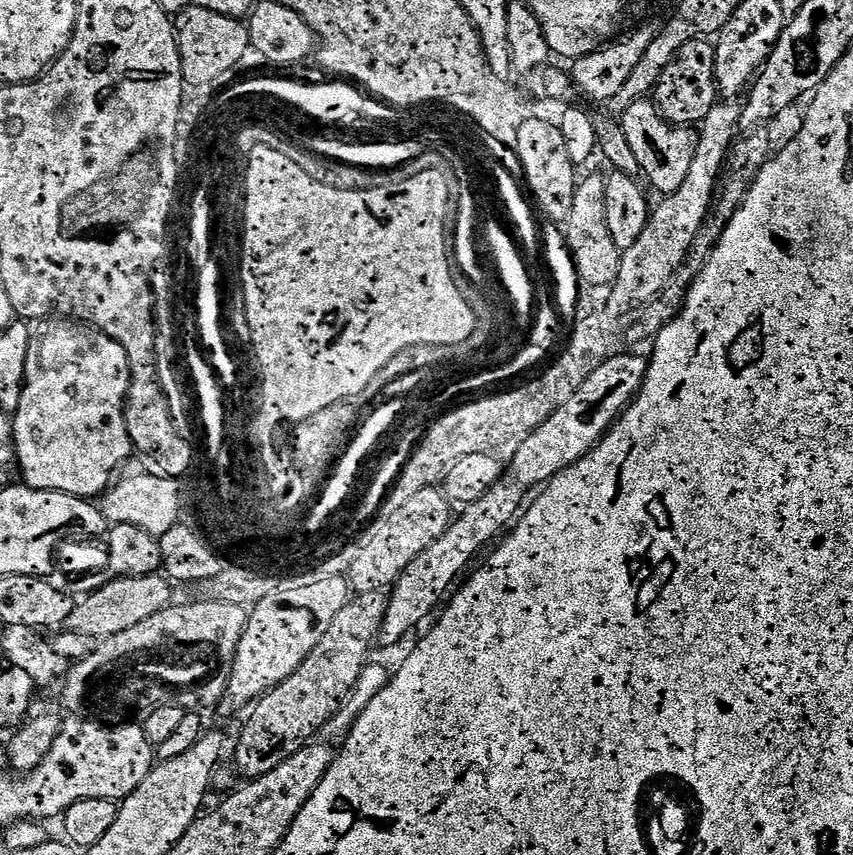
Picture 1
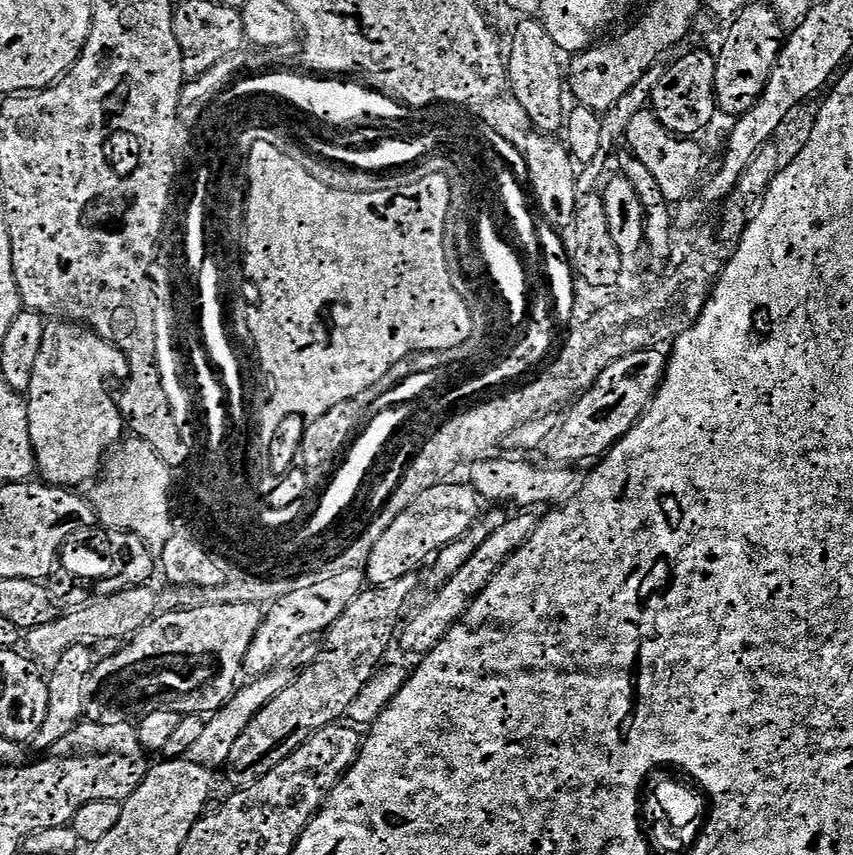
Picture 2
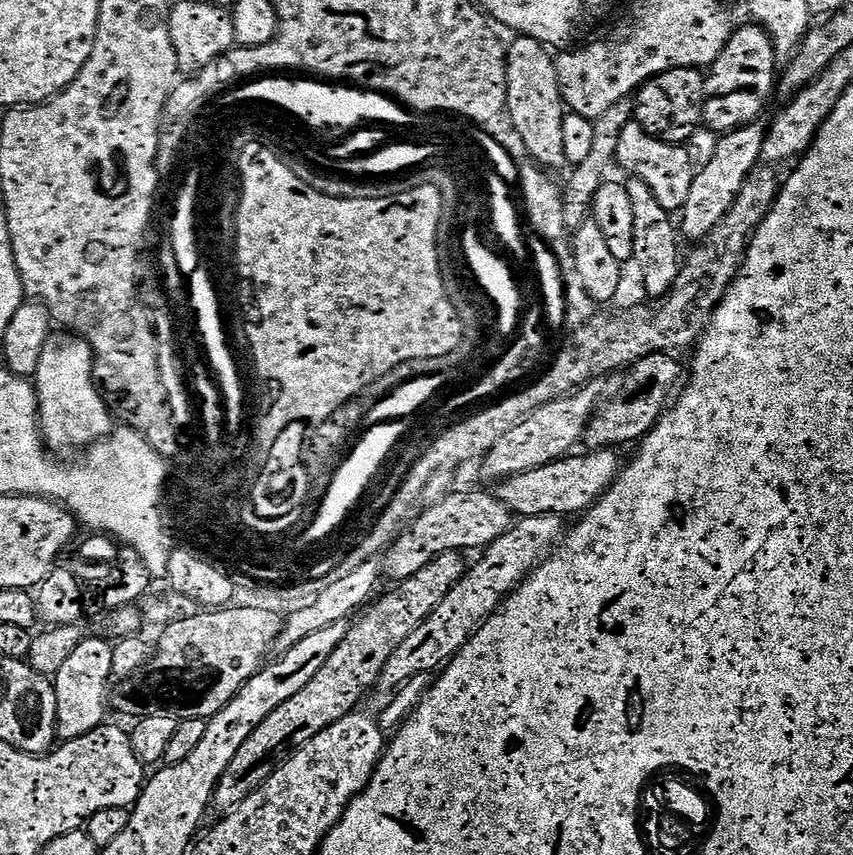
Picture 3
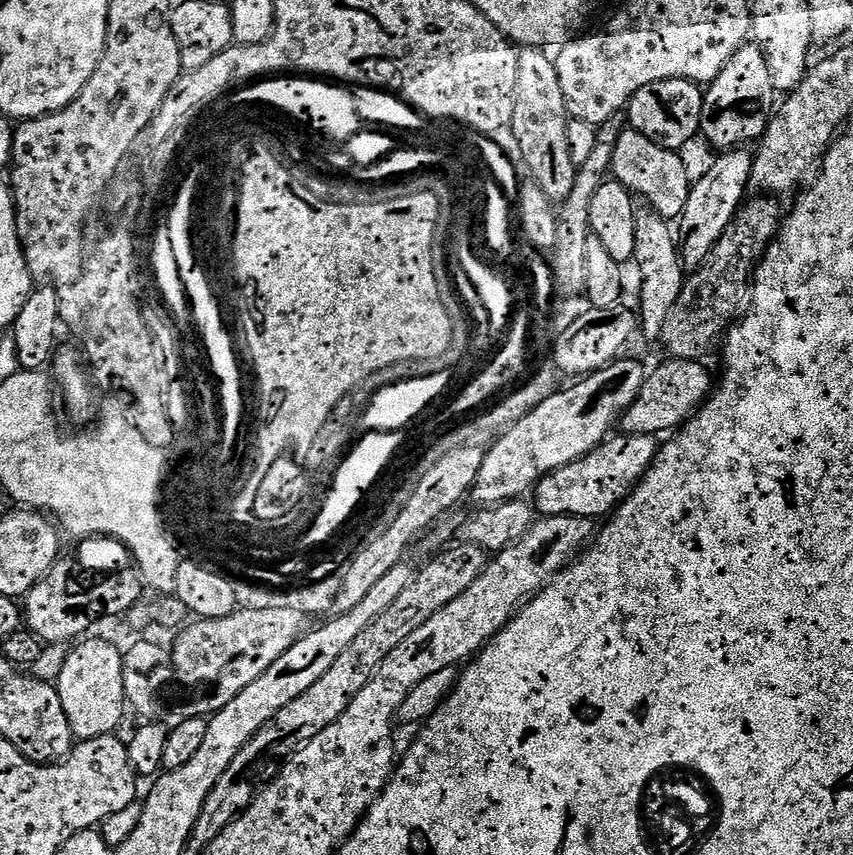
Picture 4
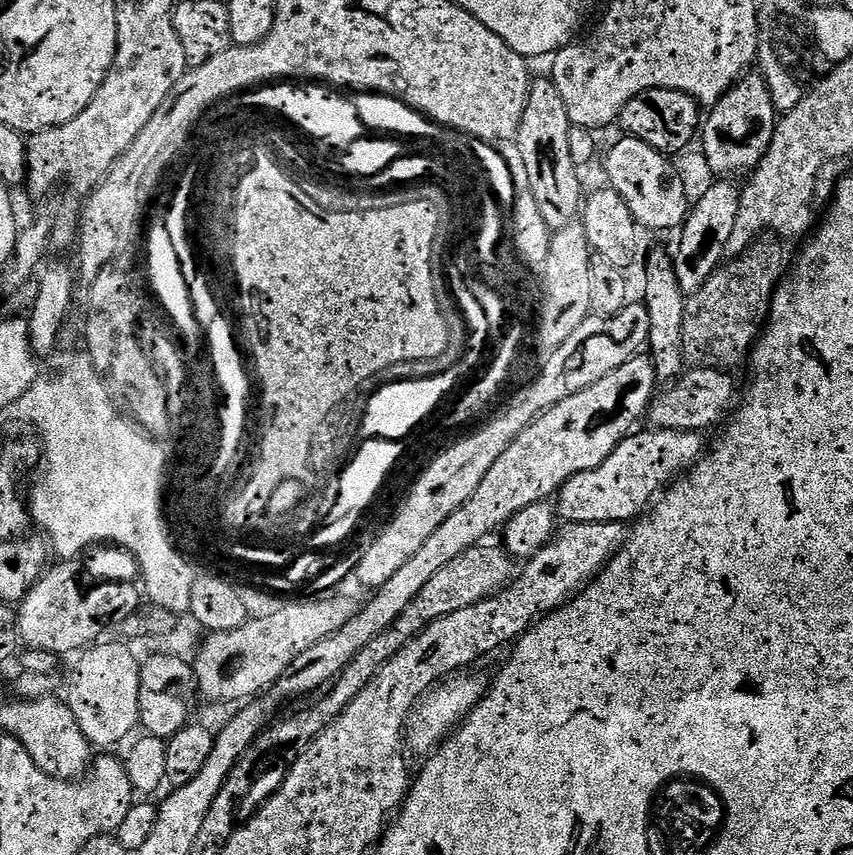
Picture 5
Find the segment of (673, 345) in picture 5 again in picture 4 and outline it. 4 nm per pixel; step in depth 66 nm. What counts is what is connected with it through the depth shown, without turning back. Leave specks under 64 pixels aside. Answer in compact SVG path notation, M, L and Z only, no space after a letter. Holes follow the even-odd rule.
M642 206L636 210L635 259L639 262L641 288L638 316L641 333L650 340L658 339L663 330L665 333L684 283L676 238L667 224L667 219L650 207Z

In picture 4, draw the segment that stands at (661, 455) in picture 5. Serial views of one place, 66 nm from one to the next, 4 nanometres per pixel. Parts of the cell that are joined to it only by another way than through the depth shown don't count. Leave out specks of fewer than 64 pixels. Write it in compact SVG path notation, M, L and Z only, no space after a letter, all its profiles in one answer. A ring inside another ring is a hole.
M612 434L594 451L587 452L581 460L549 472L542 486L534 492L534 504L544 516L607 517L620 507L621 502L632 493L636 483L648 473L648 467L658 451L656 436L629 436Z

